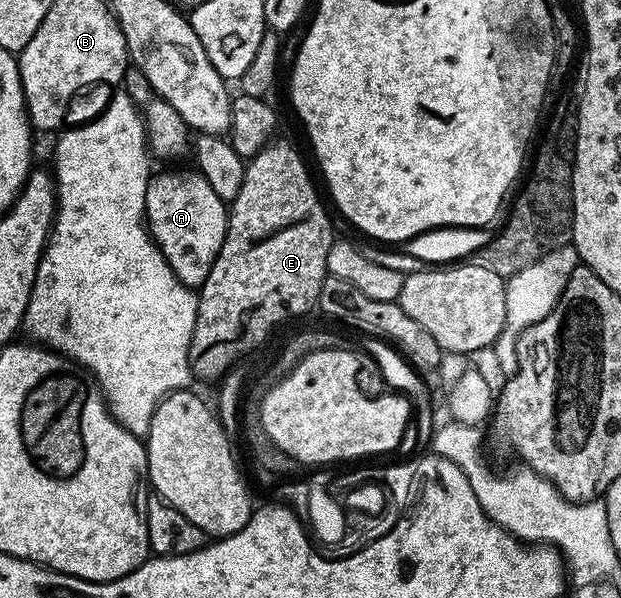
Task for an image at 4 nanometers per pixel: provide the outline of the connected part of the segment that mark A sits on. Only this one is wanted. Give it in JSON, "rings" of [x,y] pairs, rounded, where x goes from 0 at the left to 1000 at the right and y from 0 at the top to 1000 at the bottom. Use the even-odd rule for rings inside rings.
{"rings":[[[306,284],[306,288],[259,288],[245,296],[237,311],[237,331],[233,333],[233,366],[240,383],[240,393],[253,408],[253,415],[269,431],[275,452],[303,482],[322,483],[325,472],[340,458],[340,445],[359,411],[362,386],[369,376],[369,356],[364,336],[340,318],[340,309],[333,306],[333,298],[327,298],[322,288]]]}

